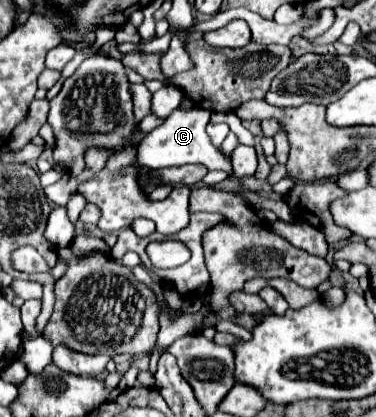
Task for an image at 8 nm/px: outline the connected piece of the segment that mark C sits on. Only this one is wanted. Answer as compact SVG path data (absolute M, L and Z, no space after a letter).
M180 107L176 111L172 111L172 115L166 119L164 125L160 125L158 129L154 129L152 133L148 133L140 147L138 147L138 163L142 167L148 169L164 169L164 167L182 167L182 165L204 165L208 171L220 169L224 171L228 177L232 175L232 163L228 157L224 157L222 153L218 153L214 149L214 145L210 143L208 135L206 135L206 125L210 121L210 111L204 111L200 107L194 107L192 111L180 111Z

